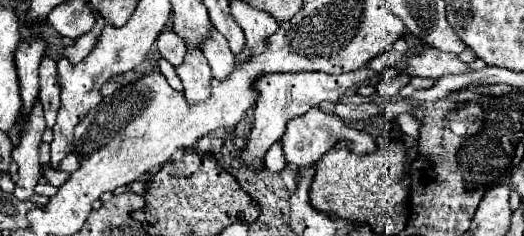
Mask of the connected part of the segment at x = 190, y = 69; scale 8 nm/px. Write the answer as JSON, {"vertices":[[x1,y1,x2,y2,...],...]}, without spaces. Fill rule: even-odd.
{"vertices":[[187,50,185,64,181,68,175,68,183,86,185,86,185,98,189,104,199,104,211,96,211,68,205,60,205,56,193,56,193,52]]}

